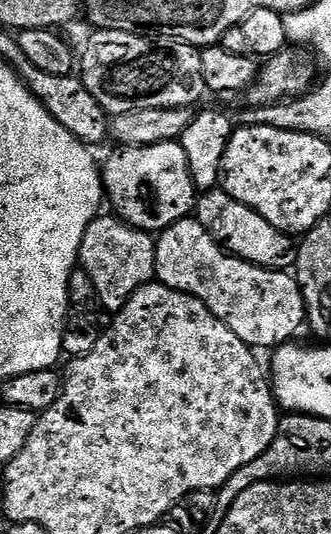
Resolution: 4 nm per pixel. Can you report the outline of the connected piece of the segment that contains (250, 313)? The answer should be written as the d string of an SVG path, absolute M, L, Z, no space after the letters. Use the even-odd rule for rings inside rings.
M192 216L160 230L156 242L156 280L199 299L228 329L235 331L245 345L272 350L292 342L297 328L306 324L305 300L296 276L252 265L225 252Z

